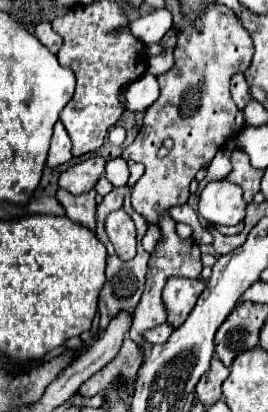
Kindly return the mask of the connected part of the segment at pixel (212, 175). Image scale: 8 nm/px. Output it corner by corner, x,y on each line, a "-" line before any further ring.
221,149
217,152
208,167
207,176
198,184
198,192
195,195
196,197
199,197
208,182
223,180
229,174
232,169
230,161
231,155
232,150
230,149

